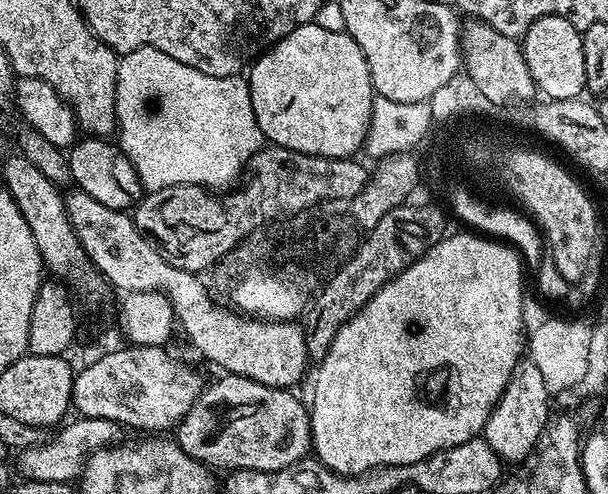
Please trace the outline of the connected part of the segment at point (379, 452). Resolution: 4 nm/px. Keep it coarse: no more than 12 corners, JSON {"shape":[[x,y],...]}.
{"shape":[[442,235],[335,334],[312,455],[357,476],[485,431],[523,260]]}

